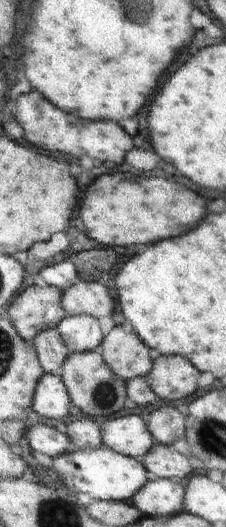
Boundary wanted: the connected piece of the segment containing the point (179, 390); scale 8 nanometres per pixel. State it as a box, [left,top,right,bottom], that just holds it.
[144,355,201,400]

